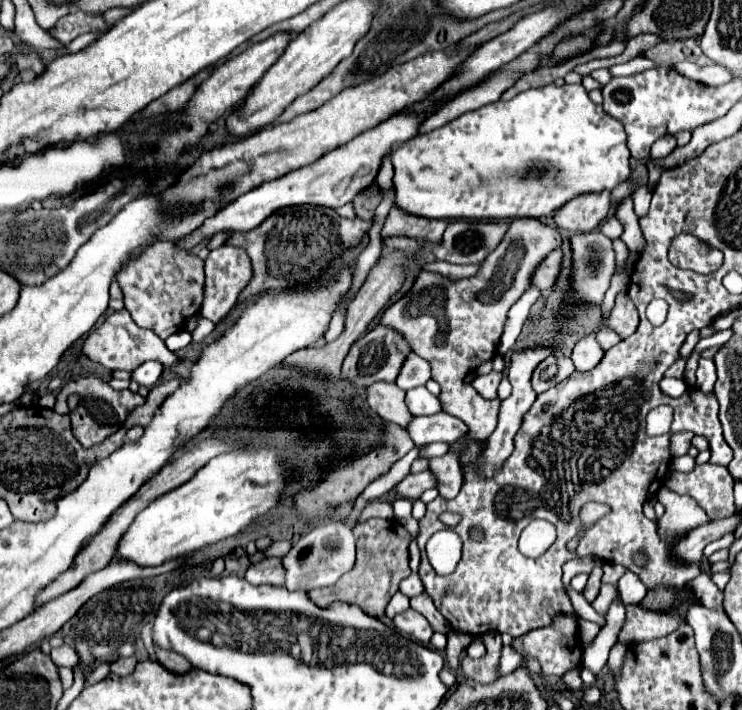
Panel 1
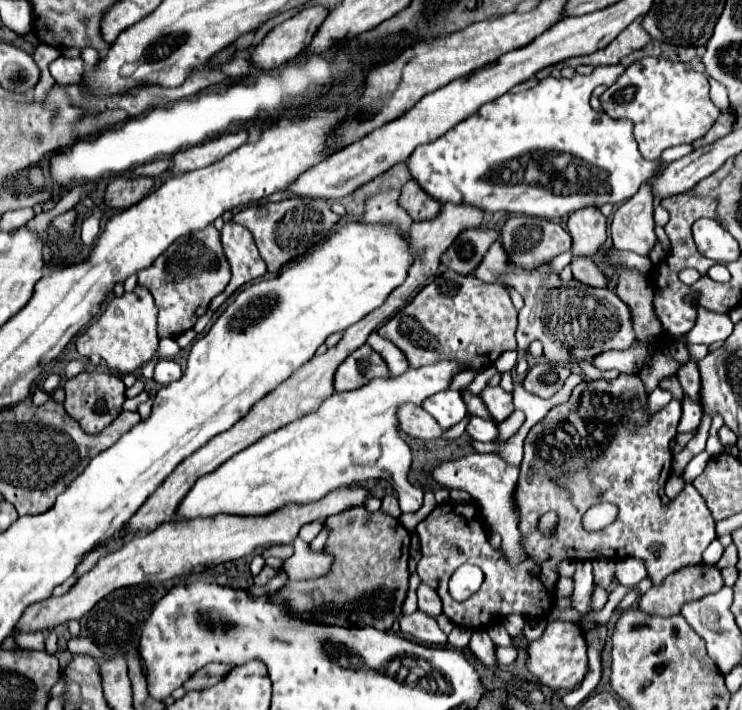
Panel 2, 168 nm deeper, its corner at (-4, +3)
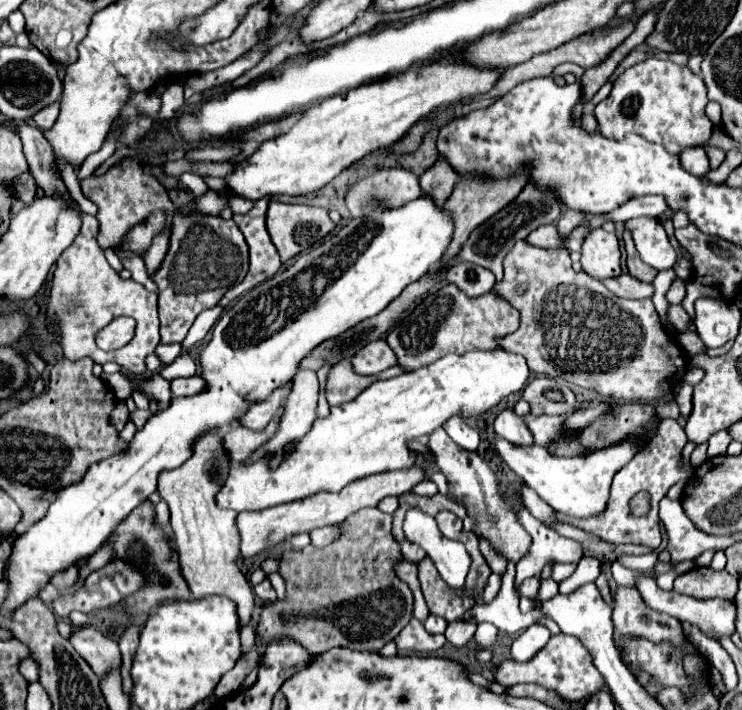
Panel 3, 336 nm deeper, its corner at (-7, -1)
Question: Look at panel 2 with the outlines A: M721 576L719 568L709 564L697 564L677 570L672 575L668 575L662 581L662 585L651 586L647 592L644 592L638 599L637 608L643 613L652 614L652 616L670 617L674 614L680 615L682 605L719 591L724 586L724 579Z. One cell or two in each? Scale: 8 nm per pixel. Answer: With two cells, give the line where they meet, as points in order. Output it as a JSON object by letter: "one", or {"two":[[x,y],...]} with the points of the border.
{"A":"one"}

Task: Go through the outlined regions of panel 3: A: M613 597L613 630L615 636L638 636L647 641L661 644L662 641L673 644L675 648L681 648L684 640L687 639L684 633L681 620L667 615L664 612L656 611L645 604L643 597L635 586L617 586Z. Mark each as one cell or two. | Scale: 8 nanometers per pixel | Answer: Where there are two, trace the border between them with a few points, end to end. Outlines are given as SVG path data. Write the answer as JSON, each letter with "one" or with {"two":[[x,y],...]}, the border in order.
{"A":"one"}

